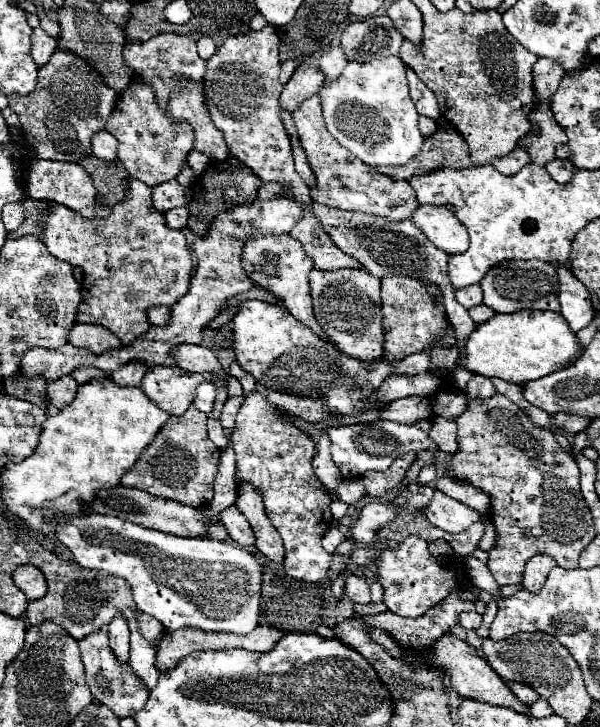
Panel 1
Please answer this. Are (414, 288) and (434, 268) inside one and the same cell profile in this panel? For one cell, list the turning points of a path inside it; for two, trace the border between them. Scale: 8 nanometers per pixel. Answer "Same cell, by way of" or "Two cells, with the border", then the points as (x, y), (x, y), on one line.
Two cells, with the border (380, 278), (387, 275), (408, 275), (421, 278), (421, 281), (427, 283), (435, 283), (436, 286), (440, 287), (441, 293), (443, 293), (451, 331)

